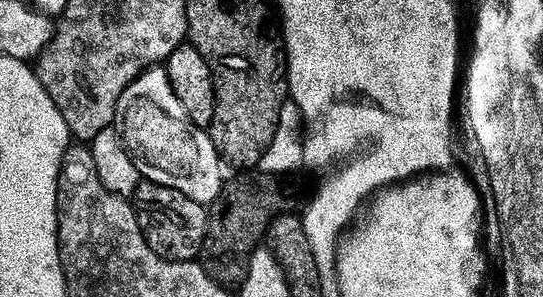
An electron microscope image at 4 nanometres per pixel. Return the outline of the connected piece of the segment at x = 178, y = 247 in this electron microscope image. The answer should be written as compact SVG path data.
M143 181L136 209L140 232L144 240L148 240L148 248L152 248L156 256L169 262L193 262L201 255L206 231L210 229L210 215L203 203L167 186L157 186L155 182Z

